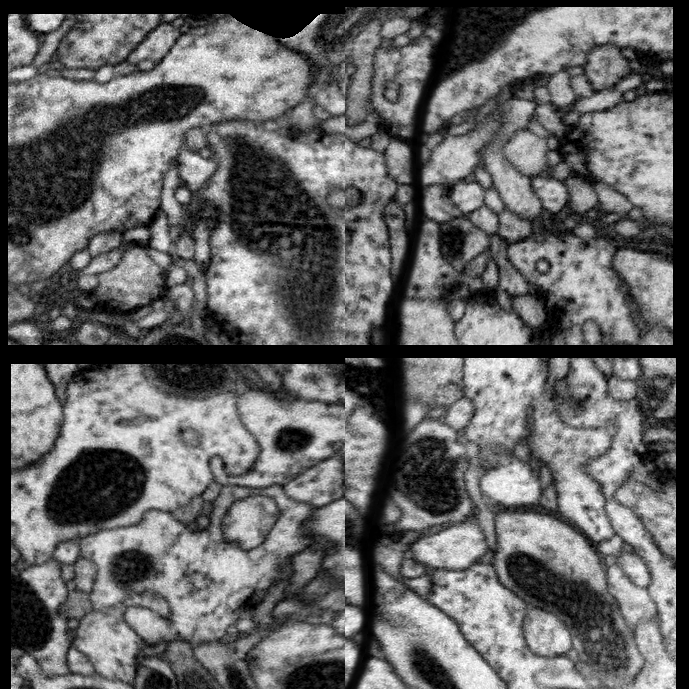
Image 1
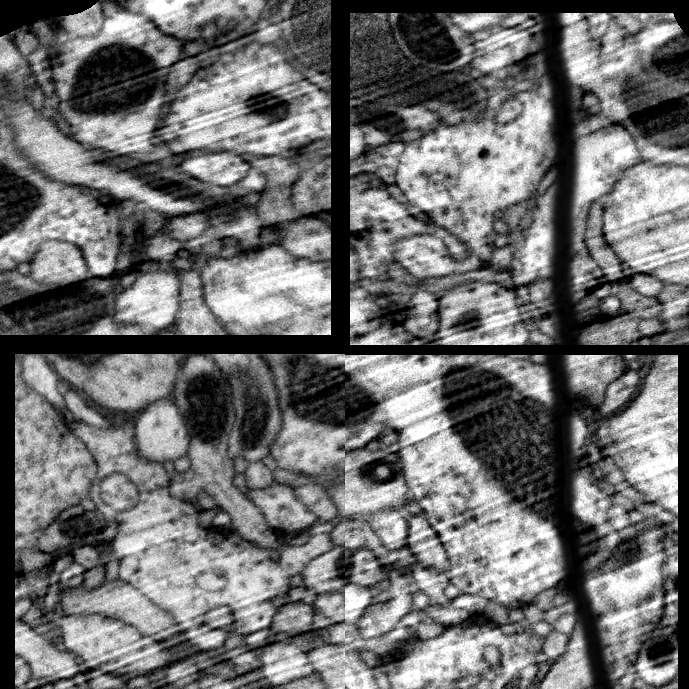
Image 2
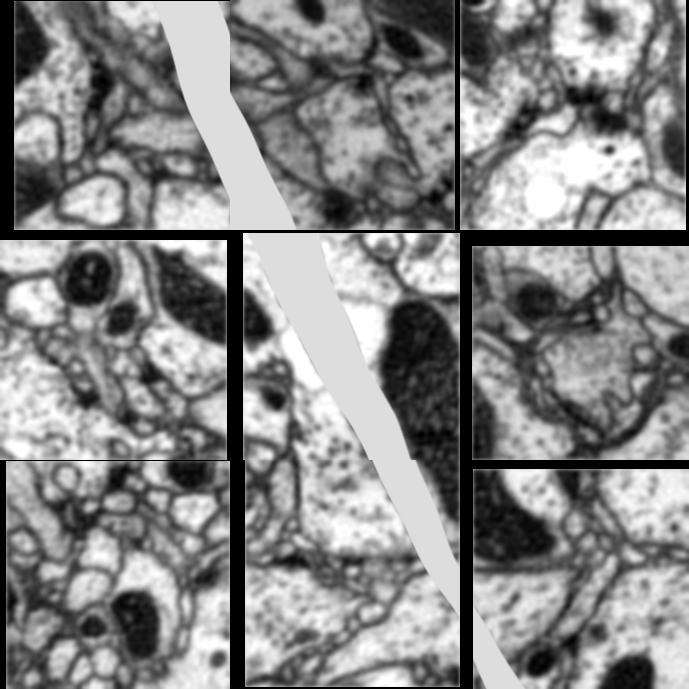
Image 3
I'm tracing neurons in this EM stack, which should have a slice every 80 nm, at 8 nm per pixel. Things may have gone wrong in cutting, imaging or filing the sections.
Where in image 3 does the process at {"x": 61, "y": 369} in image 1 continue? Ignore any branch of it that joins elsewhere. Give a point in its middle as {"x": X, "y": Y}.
{"x": 593, "y": 209}

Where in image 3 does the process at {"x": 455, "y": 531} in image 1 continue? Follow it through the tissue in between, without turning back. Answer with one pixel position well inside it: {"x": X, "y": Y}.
{"x": 98, "y": 200}

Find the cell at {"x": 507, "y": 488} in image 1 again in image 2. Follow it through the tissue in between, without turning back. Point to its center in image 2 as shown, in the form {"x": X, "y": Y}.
{"x": 161, "y": 436}

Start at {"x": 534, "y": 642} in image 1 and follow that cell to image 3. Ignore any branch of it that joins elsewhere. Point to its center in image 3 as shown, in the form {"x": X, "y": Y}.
{"x": 34, "y": 139}

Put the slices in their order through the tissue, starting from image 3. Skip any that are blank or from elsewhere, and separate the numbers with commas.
3, 2, 1

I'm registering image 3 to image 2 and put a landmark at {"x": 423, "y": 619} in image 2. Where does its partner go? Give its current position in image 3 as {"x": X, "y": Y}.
{"x": 253, "y": 545}

